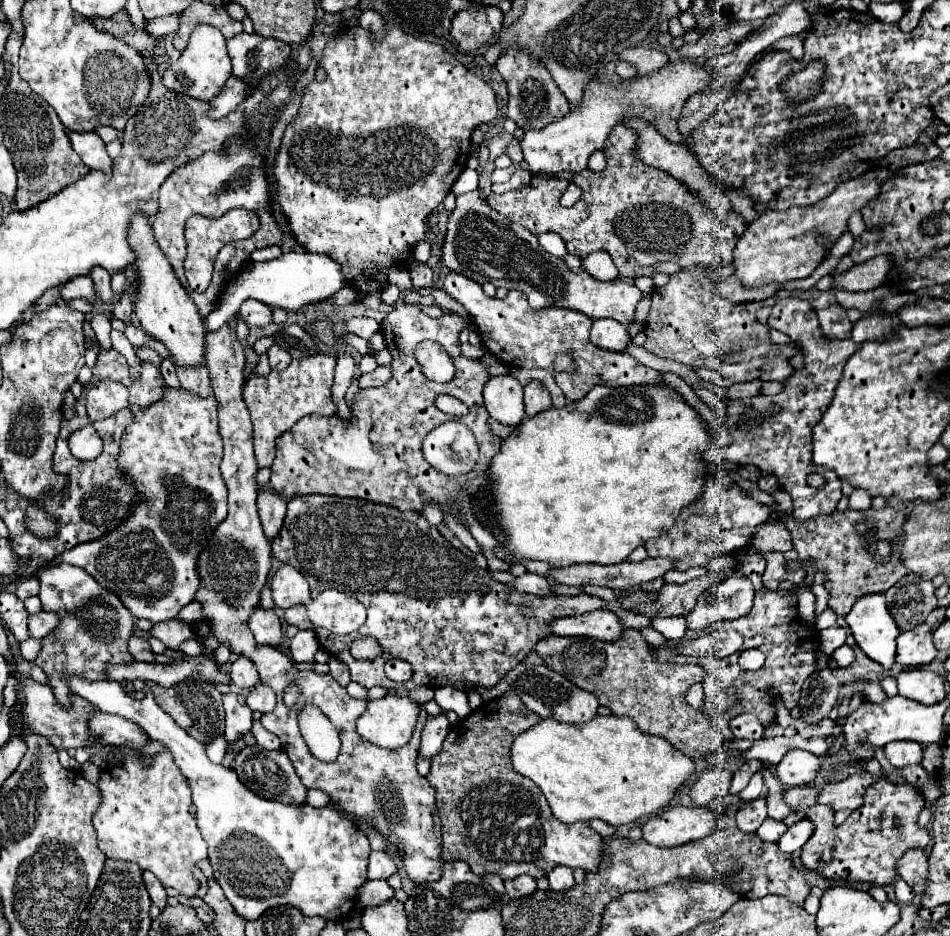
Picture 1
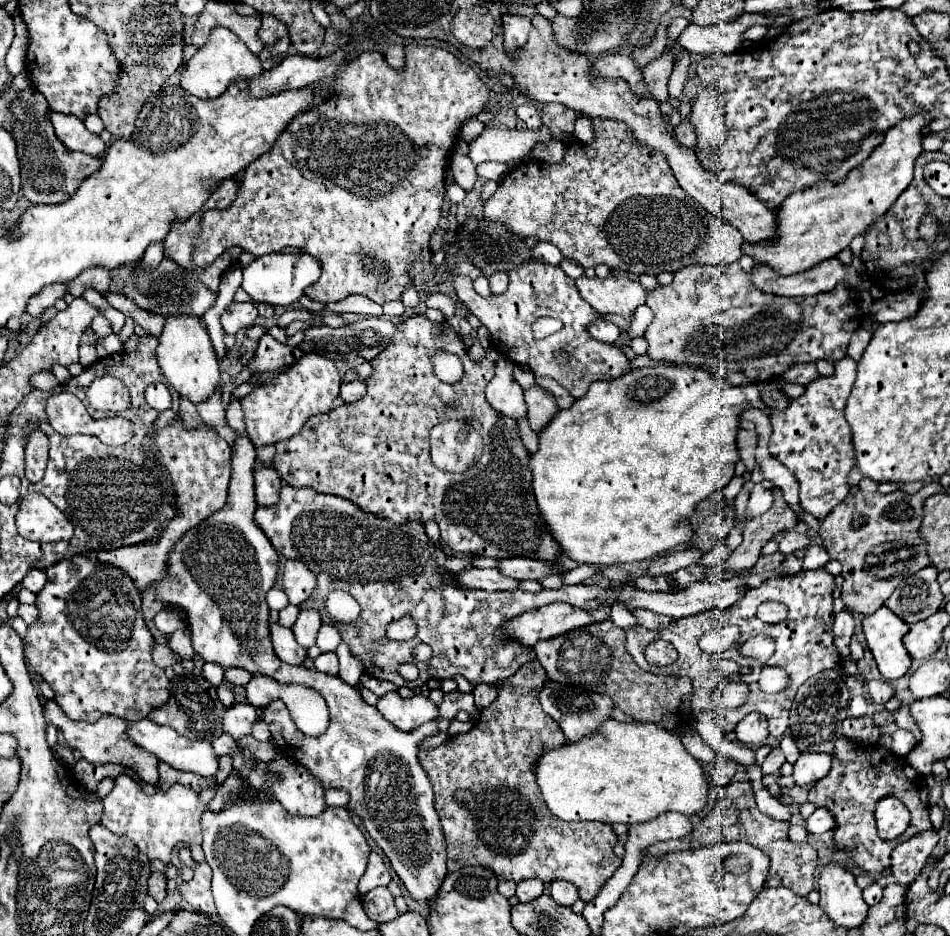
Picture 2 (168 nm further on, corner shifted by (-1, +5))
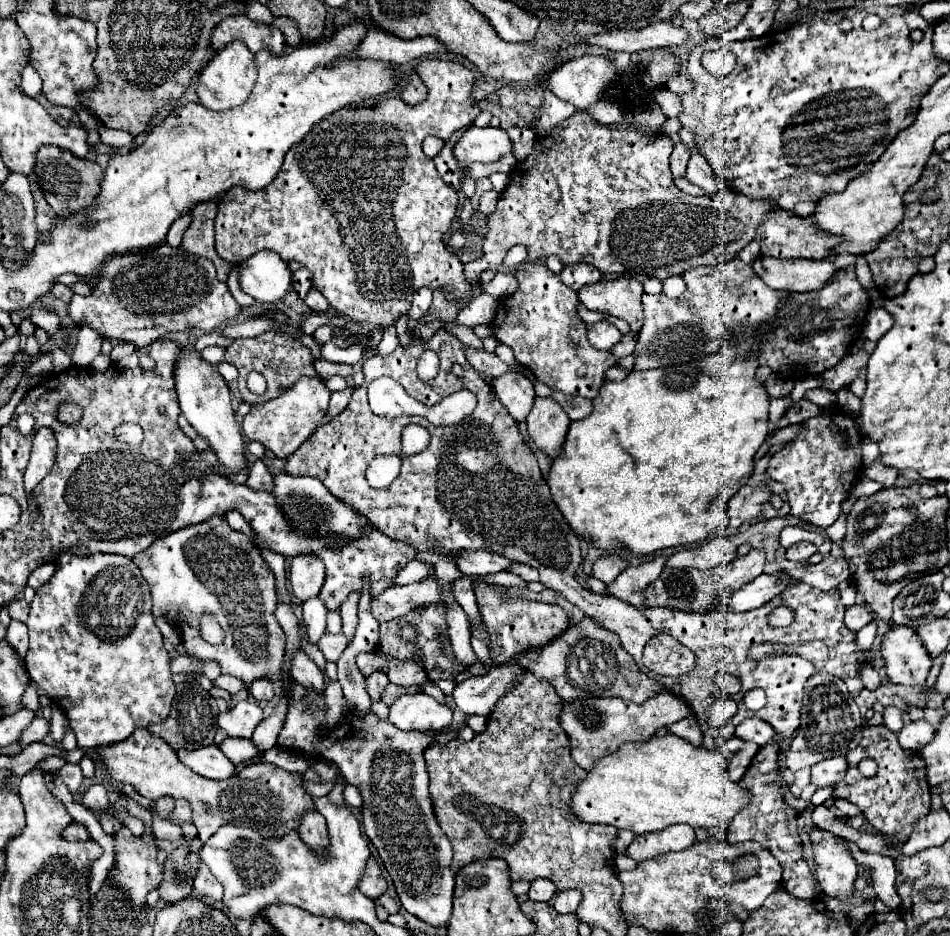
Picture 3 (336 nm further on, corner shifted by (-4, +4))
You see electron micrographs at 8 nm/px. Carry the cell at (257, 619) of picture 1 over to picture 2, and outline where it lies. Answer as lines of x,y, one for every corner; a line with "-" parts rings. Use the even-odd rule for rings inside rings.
271,625
271,641
273,641
273,649
277,653
277,657
289,665
303,665
303,661
307,659
307,649
299,647
299,643
295,643
293,631
281,625

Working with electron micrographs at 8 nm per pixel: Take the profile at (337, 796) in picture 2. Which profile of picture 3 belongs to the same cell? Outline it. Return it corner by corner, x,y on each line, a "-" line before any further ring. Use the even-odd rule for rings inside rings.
346,786
344,788
344,802
348,804
348,806
356,806
356,808
360,808
362,806
362,798
360,798
360,792
358,792
358,788
356,786

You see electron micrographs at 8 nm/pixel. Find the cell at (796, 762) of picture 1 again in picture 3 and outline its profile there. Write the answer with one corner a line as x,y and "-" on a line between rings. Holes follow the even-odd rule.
832,756
830,760
822,760
820,764
812,766
812,774
810,774
810,782
814,786
830,786
836,784
844,778
848,768
848,762
844,756

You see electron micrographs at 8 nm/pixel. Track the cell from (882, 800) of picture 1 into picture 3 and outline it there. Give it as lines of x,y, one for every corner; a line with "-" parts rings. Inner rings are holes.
884,726
862,728
860,744
846,754
848,772
844,780
834,786
834,798
844,798
852,804
860,804
860,810
866,812
866,822
880,836
896,836
896,844
904,844
912,834
920,818
930,812
930,786
926,782
922,758
916,752
906,752
900,748
898,738
-
860,758
874,758
878,764
878,774
874,778
864,778
856,772
856,762

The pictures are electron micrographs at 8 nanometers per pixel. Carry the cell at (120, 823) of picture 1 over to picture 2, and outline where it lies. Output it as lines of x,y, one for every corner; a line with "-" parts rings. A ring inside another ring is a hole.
119,775
115,779
113,791
103,799
103,807
105,815
101,825
115,835
131,839
139,847
139,851
143,851
151,861
161,859
163,863
169,863
171,849
175,845
201,845
199,819
207,807
199,801
195,791
179,783
173,785
167,793
157,791
153,795
147,795
129,775

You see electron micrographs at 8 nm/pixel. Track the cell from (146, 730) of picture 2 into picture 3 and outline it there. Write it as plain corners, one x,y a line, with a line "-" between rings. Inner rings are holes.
212,744
212,746
202,746
198,750
188,750
180,748
176,750
176,756
182,764
192,768
196,774
212,780
226,780
234,776
234,764
224,756
224,752

